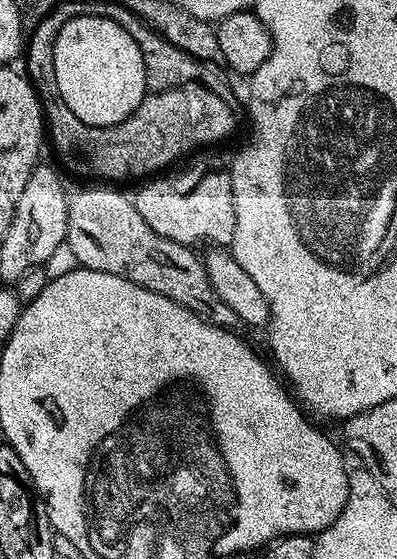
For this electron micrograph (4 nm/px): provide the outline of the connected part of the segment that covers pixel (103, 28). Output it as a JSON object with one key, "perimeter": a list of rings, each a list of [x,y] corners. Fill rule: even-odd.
{"perimeter":[[[77,16],[64,22],[54,47],[54,69],[56,86],[64,102],[68,102],[68,110],[72,110],[80,122],[91,124],[93,128],[110,128],[129,120],[148,95],[145,60],[141,57],[140,46],[123,26],[106,17]]]}

